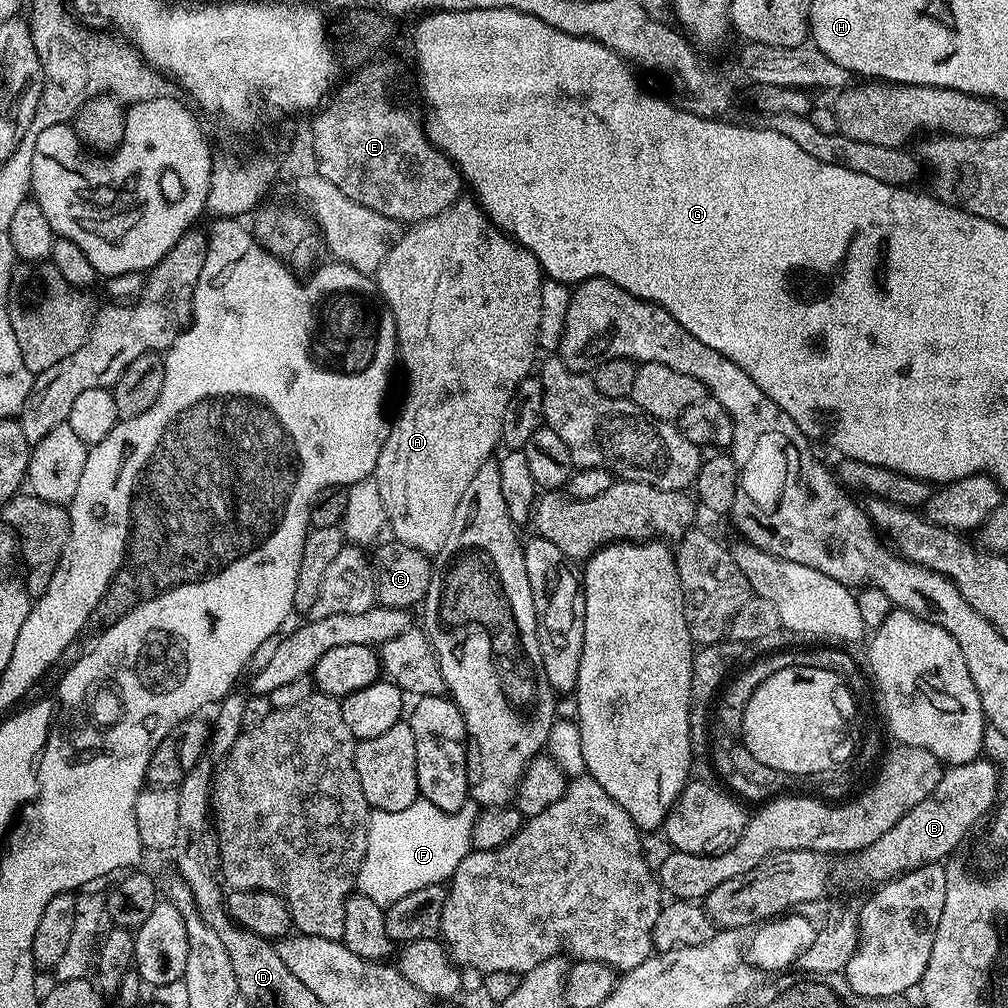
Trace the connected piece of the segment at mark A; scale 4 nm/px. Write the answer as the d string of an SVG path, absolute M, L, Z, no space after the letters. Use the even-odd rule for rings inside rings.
M461 198L448 207L445 212L420 224L413 224L401 235L394 250L386 254L382 266L374 273L376 290L386 305L386 310L394 318L396 327L396 346L398 360L404 364L404 380L408 385L404 388L404 401L400 404L400 413L391 421L388 437L382 446L382 454L378 454L374 479L378 486L378 494L382 494L382 506L388 515L387 527L395 539L406 546L425 554L435 554L442 550L446 538L450 534L450 526L454 526L454 510L458 510L458 502L462 502L462 493L474 474L484 464L493 459L492 451L501 443L502 414L506 414L506 406L517 388L533 371L538 355L538 322L542 314L542 294L540 285L542 273L538 258L530 254L521 244L517 244L507 232L501 232L484 214L484 209L472 198Z

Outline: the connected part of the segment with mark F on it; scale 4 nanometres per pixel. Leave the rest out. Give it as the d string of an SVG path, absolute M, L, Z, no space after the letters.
M419 797L404 810L374 810L368 817L366 856L359 868L357 889L385 908L415 890L449 881L459 863L472 850L472 830L479 813L479 805L472 799L467 800L456 812L444 812L432 802L426 802L424 797Z

